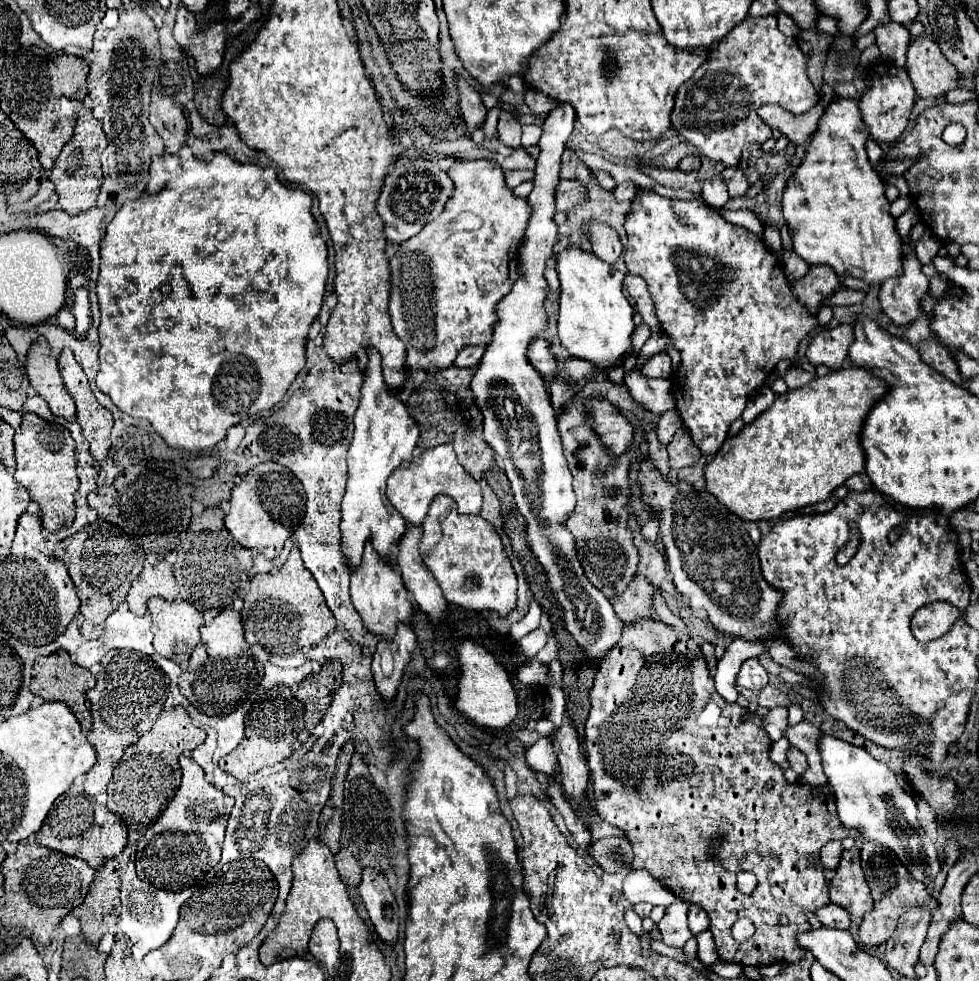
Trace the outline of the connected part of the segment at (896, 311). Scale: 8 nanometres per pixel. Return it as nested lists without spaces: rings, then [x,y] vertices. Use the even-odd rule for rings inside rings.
[[[906,211],[904,215],[900,215],[896,219],[896,231],[900,233],[900,239],[902,239],[902,261],[904,261],[904,269],[902,269],[902,275],[896,280],[887,280],[884,285],[880,285],[878,299],[880,305],[882,305],[882,311],[898,325],[908,325],[912,323],[920,313],[920,299],[922,295],[928,291],[928,277],[924,277],[922,273],[922,263],[918,261],[916,257],[916,251],[910,247],[910,231],[912,227],[916,225],[916,215],[914,211]],[[888,285],[888,286],[886,286]],[[896,285],[896,286],[895,286]]]

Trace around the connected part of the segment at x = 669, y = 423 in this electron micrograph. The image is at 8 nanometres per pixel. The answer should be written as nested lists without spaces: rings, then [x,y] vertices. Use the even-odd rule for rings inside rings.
[[[668,411],[666,415],[658,417],[658,439],[662,445],[668,445],[672,441],[678,425],[680,425],[680,417],[676,411]]]

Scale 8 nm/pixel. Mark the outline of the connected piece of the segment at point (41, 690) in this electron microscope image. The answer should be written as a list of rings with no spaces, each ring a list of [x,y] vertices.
[[[58,649],[52,655],[42,657],[42,659],[34,661],[34,675],[36,677],[32,677],[32,689],[30,691],[34,695],[40,695],[46,701],[64,701],[72,709],[72,713],[78,717],[82,729],[88,731],[94,723],[92,723],[92,711],[90,711],[90,701],[88,701],[86,693],[92,689],[92,685],[96,681],[94,675],[88,673],[86,669],[82,669],[80,665],[74,665],[72,657],[66,649]]]

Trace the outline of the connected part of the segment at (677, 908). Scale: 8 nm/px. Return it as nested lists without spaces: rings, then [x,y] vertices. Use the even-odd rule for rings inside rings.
[[[676,899],[668,909],[666,915],[662,917],[662,921],[658,923],[662,941],[666,945],[674,945],[674,947],[684,947],[684,943],[692,937],[688,925],[686,925],[686,913],[688,913],[690,903],[684,899]]]

